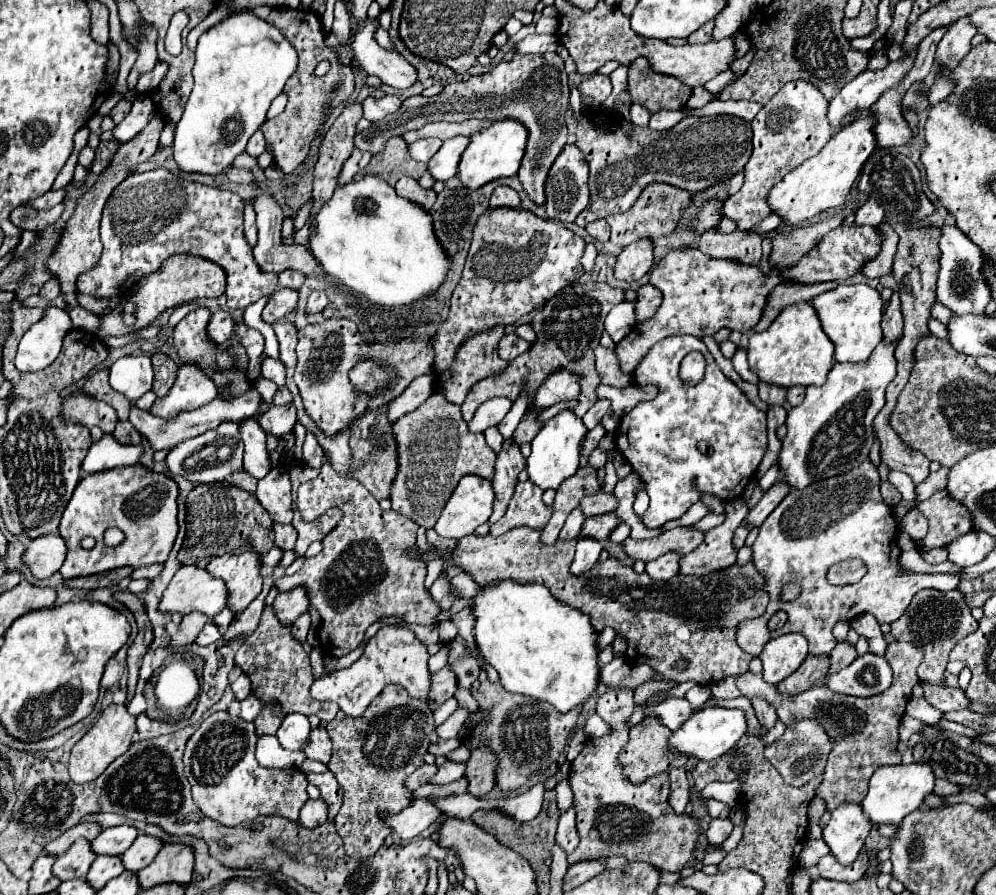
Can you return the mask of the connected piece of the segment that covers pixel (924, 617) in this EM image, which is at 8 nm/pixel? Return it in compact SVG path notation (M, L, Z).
M958 589L948 591L948 593L920 591L908 605L904 617L890 623L890 635L896 641L908 641L924 649L924 661L918 665L918 677L920 681L928 681L932 685L946 685L944 673L946 673L948 653L960 639L974 633L976 629L978 629L978 621L972 617L968 601Z

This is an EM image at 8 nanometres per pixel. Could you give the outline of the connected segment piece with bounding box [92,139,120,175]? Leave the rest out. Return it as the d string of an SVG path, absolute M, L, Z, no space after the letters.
M116 139L102 141L100 147L98 147L98 151L96 151L96 159L94 159L94 165L92 165L92 173L100 175L106 169L106 165L110 165L110 159L116 153L118 147L120 147L120 141L116 141Z

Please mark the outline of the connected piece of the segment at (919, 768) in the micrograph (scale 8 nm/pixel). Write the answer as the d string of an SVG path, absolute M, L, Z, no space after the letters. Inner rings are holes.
M918 761L908 765L904 763L882 765L880 769L876 769L876 773L870 779L870 791L862 801L862 809L874 825L884 825L884 823L898 825L908 813L924 805L924 799L934 793L934 783L936 783L936 777L930 765L918 763Z

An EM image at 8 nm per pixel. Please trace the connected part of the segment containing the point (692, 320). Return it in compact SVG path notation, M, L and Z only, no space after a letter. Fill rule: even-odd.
M686 247L686 249L674 249L670 251L664 259L660 259L650 273L650 283L654 287L658 287L664 295L664 301L660 305L660 309L656 311L656 315L644 323L638 323L622 341L618 341L616 345L616 355L620 359L620 367L624 373L632 373L634 367L640 363L640 359L648 353L648 349L658 343L660 339L668 337L668 335L694 335L694 337L704 337L704 335L714 335L716 331L720 331L722 327L728 329L738 329L738 331L748 331L752 329L762 313L764 313L764 305L768 301L768 293L782 283L782 269L770 267L770 273L764 275L764 271L760 269L760 265L744 265L740 261L728 261L728 259L714 259L704 255L702 251L698 251L696 247Z

